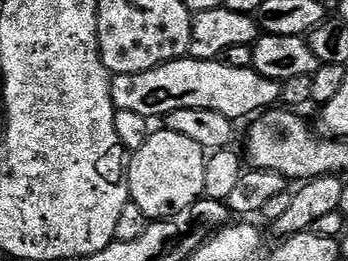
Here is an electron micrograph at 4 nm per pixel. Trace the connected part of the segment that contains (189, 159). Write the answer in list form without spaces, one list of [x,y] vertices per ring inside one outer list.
[[[160,131],[149,135],[147,142],[127,160],[129,199],[150,221],[166,220],[179,214],[203,196],[206,149],[201,148],[199,142],[191,142],[191,138],[183,138],[183,134]]]

